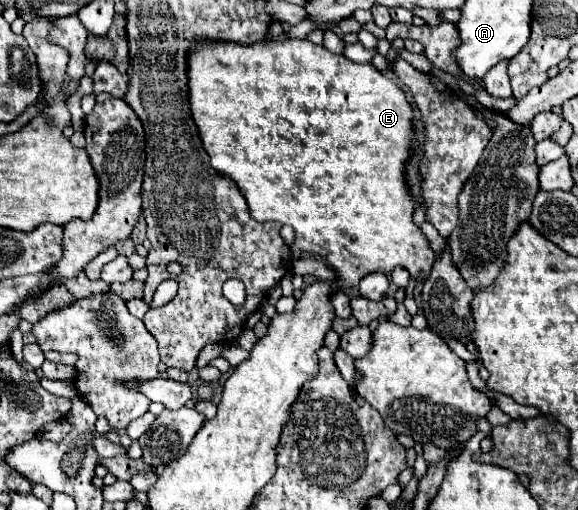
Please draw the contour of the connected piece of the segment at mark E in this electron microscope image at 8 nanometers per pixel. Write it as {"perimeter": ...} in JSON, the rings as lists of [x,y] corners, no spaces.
{"perimeter":[[[298,38],[268,40],[268,42],[258,42],[254,46],[238,46],[232,42],[198,42],[198,46],[190,50],[190,60],[186,68],[188,68],[188,86],[190,86],[190,112],[194,124],[198,126],[202,146],[210,156],[210,166],[218,174],[234,180],[234,184],[246,198],[250,214],[256,222],[278,220],[280,224],[290,224],[294,228],[294,243],[291,248],[293,259],[299,255],[299,250],[322,256],[332,266],[336,278],[340,278],[344,286],[356,286],[360,278],[370,272],[388,274],[396,266],[408,268],[412,276],[416,276],[420,282],[426,282],[434,264],[434,252],[430,250],[426,236],[412,222],[414,200],[404,180],[404,164],[416,140],[412,132],[412,106],[408,104],[404,92],[390,78],[386,78],[372,62],[356,64],[346,60],[342,54],[332,54],[324,46]]]}

